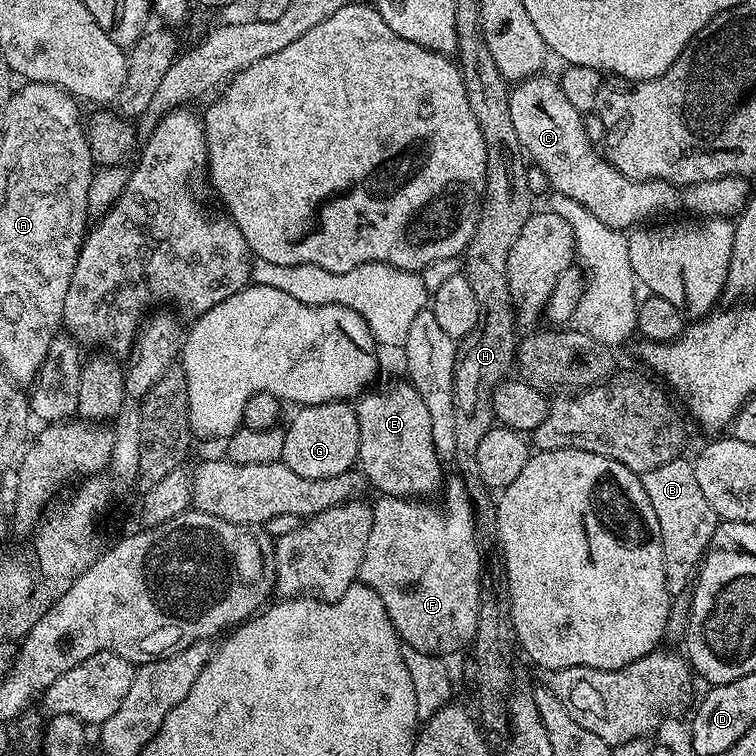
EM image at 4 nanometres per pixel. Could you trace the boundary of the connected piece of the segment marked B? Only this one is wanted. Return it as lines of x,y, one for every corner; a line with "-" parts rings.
677,458
662,466
654,466
654,470
642,476
646,498
650,498
650,506
654,506
654,514
658,514
658,530
662,530
666,590
672,598
685,595
691,589
718,523
715,510
698,487
695,463
684,459

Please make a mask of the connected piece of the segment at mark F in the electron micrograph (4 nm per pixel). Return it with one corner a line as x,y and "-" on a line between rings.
449,475
446,492
447,488
444,524
440,524
439,510
428,505
431,503
381,495
380,501
371,505
370,538
366,538
358,577
359,583
373,588
382,598
382,606
386,606
386,614
401,641
437,658
449,658
475,640
482,595
480,575
486,569
464,477

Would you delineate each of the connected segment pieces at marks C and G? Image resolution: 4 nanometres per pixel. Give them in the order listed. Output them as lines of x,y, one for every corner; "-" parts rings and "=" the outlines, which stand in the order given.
537,74
529,80
522,80
511,85
508,97
510,98
510,118
514,121
514,130
518,134
518,142
524,148
525,157
540,167
542,175
548,179
551,190
557,196
574,198
594,218
617,230
632,230
645,222
651,221
651,216
660,216
663,212
688,212
693,217
727,217
736,218
744,210
744,205
750,199
748,193
749,181
735,176
726,176
723,180
707,180
697,184
685,184
677,187
667,184
664,180
631,180
617,170
603,155
600,156
592,149
592,140
584,129
585,117
570,103
570,98
562,94
559,83
552,80
548,74
=
343,400
309,404
284,428
282,463
302,478
334,478
353,471
358,460
358,418
355,407

